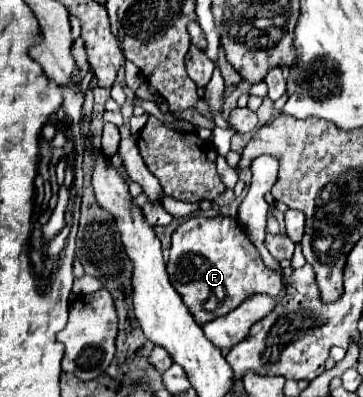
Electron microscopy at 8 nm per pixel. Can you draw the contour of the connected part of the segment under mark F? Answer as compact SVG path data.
M194 216L180 224L172 234L168 274L198 324L228 314L250 294L266 292L278 296L282 292L282 278L264 266L256 246L232 216Z

